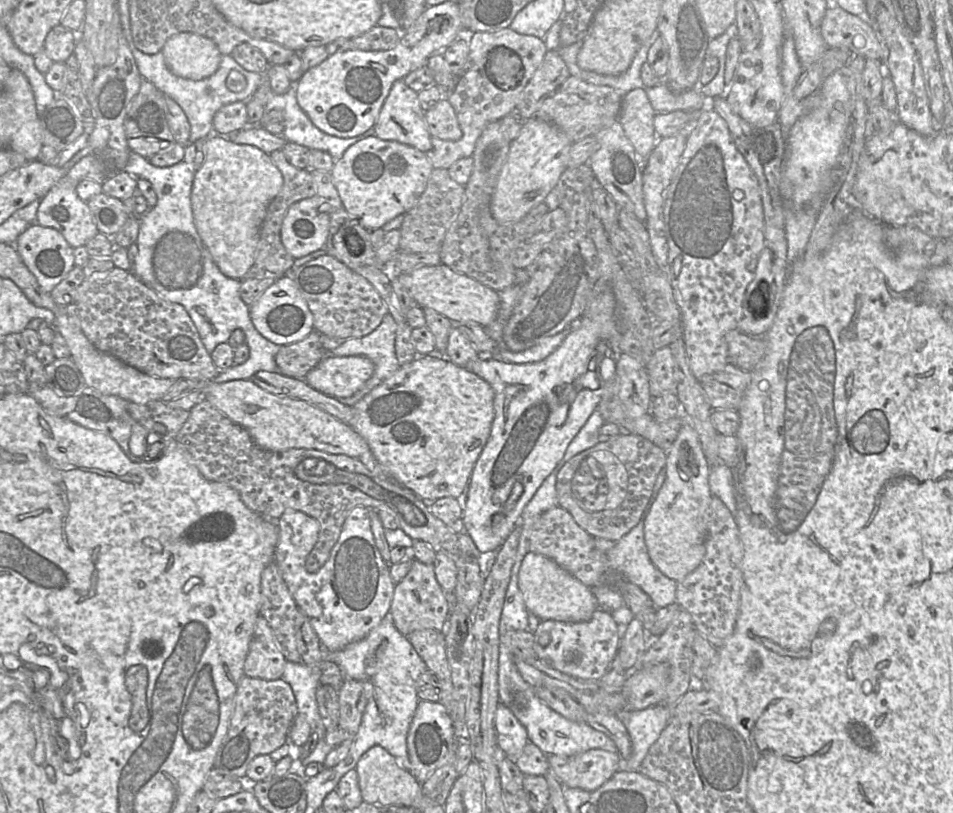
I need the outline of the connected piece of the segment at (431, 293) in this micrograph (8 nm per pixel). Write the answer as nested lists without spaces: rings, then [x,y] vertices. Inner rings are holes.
[[[443,264],[399,273],[398,280],[419,306],[430,308],[453,323],[474,322],[486,328],[498,315],[500,304],[498,292]]]

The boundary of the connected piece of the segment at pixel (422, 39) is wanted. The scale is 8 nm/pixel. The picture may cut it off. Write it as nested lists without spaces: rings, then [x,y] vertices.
[[[447,1],[435,6],[428,6],[421,16],[416,20],[416,22],[404,33],[401,33],[402,36],[400,41],[396,45],[395,48],[386,51],[362,51],[362,50],[347,50],[345,52],[335,53],[333,55],[328,56],[326,60],[324,60],[319,65],[310,68],[305,71],[296,83],[296,98],[300,108],[304,111],[304,113],[309,117],[311,122],[322,132],[336,136],[339,138],[352,138],[361,134],[364,134],[367,130],[372,129],[377,118],[379,112],[383,106],[385,99],[387,98],[389,91],[393,85],[393,83],[397,80],[402,80],[406,75],[419,69],[421,66],[426,65],[427,59],[435,54],[442,53],[445,48],[447,48],[450,44],[452,44],[455,40],[464,37],[464,26],[462,24],[458,3]]]

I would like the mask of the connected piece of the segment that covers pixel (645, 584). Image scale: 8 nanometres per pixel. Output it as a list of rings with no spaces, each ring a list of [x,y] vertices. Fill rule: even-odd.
[[[665,467],[659,472],[649,500],[639,523],[623,536],[615,546],[607,552],[607,559],[612,569],[622,574],[628,581],[639,586],[653,601],[657,608],[662,608],[677,602],[677,583],[668,578],[653,564],[650,559],[644,538],[644,521],[666,479]]]

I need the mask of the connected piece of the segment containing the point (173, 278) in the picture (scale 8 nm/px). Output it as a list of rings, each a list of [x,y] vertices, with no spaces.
[[[131,151],[123,172],[148,180],[156,192],[157,203],[140,217],[138,253],[130,272],[163,299],[185,308],[209,353],[218,344],[228,343],[235,329],[243,331],[250,352],[248,360],[221,370],[211,381],[250,379],[259,371],[278,372],[275,357],[280,346],[265,339],[254,327],[249,305],[240,297],[240,280],[220,272],[197,232],[191,207],[195,171],[193,165],[183,160],[172,166],[155,167],[147,158]]]

